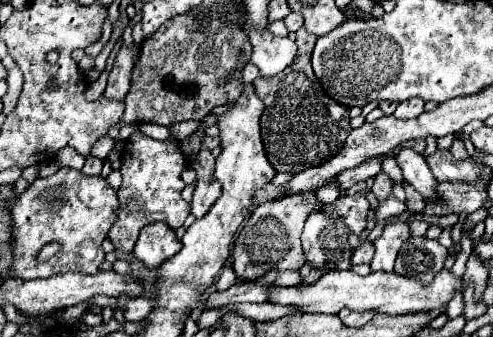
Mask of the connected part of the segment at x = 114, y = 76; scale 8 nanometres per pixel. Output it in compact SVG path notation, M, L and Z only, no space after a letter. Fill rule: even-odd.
M122 47L120 53L116 55L114 69L108 77L108 87L104 91L104 97L110 101L124 101L128 91L130 91L130 73L132 73L132 63L134 57L138 55L138 47L126 49Z

